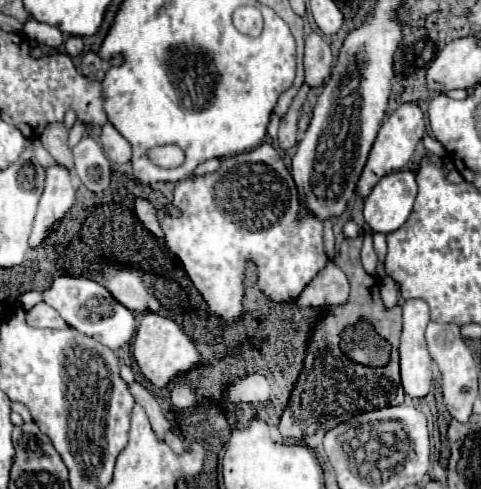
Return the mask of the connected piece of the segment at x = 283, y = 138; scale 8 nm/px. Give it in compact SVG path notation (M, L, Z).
M302 85L298 95L294 97L290 109L286 111L286 115L282 117L280 121L280 131L278 131L278 141L280 141L280 147L284 151L290 151L296 143L298 143L298 115L300 115L300 107L306 99L306 93L308 93L308 85Z

